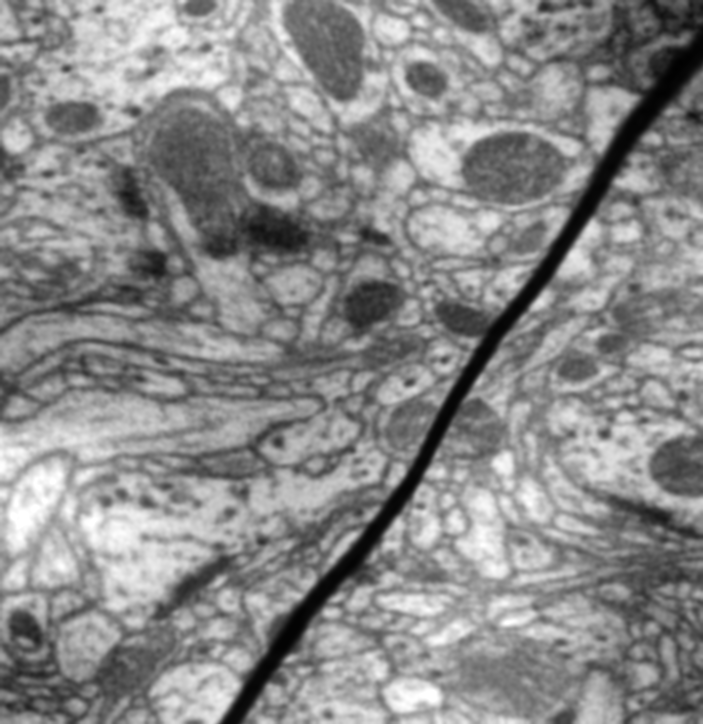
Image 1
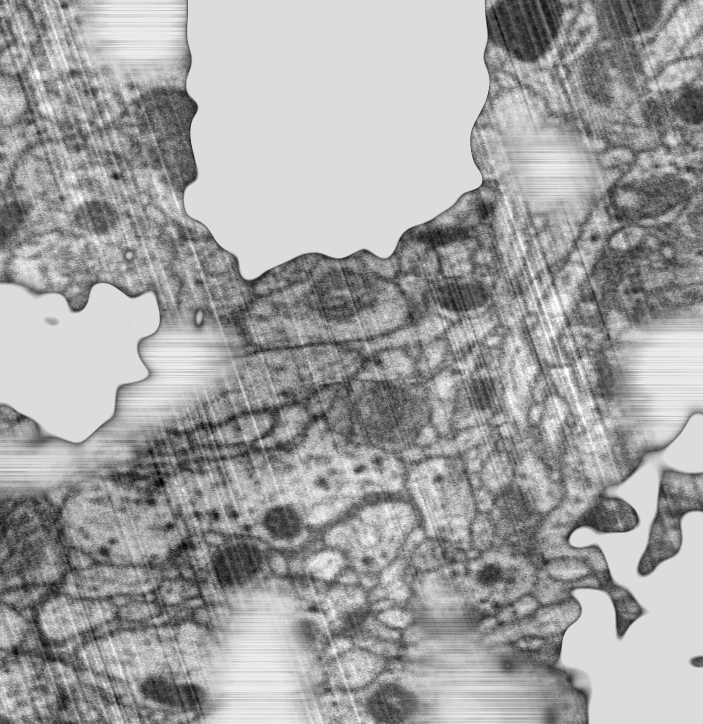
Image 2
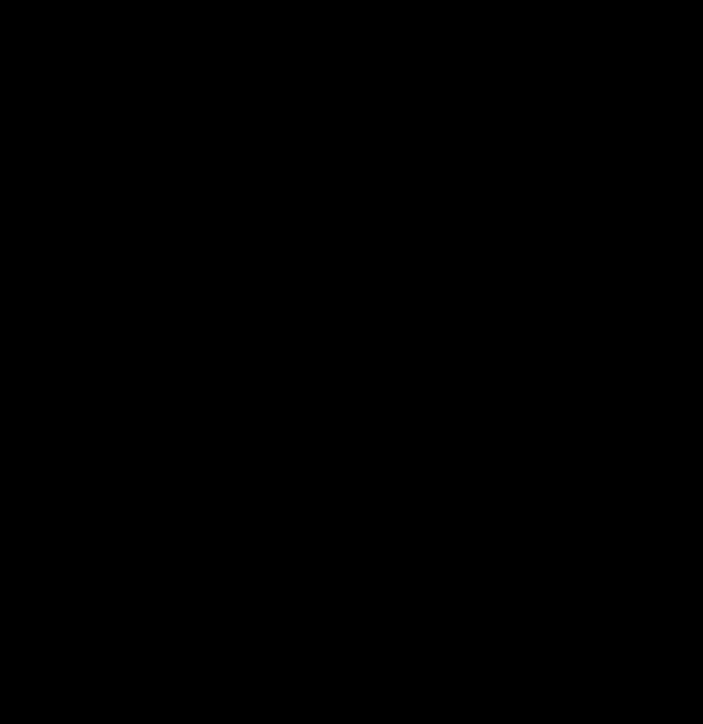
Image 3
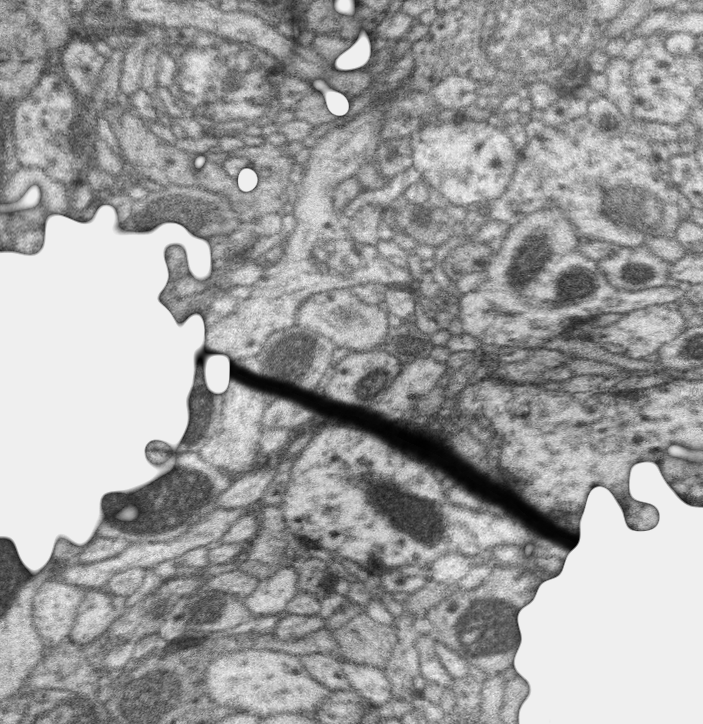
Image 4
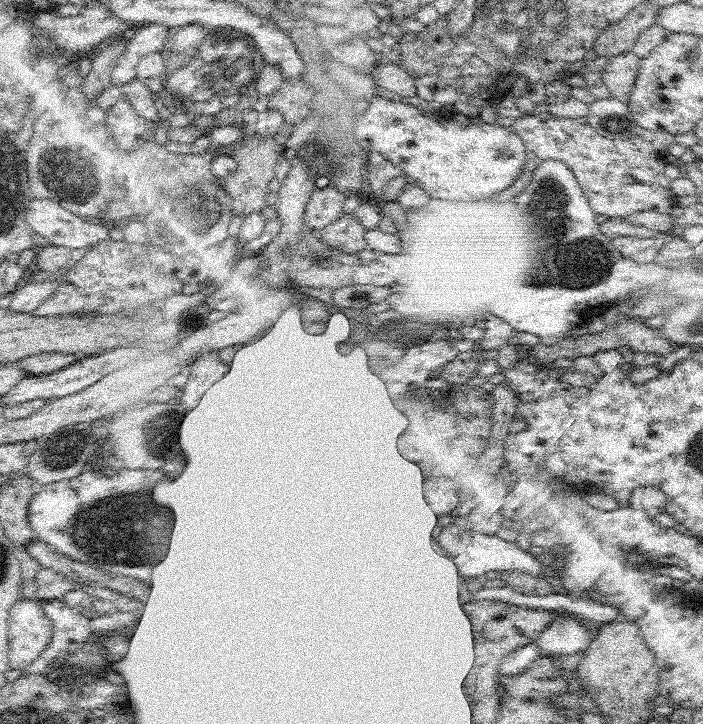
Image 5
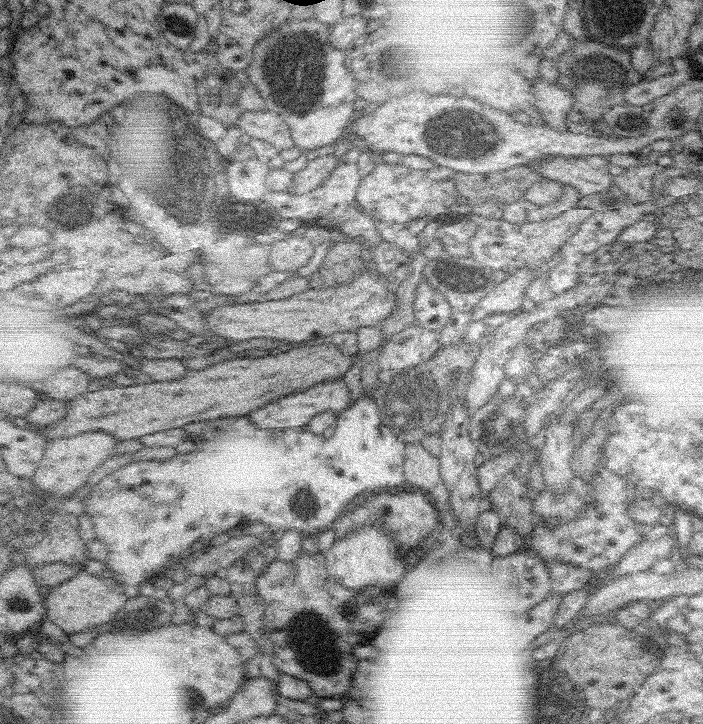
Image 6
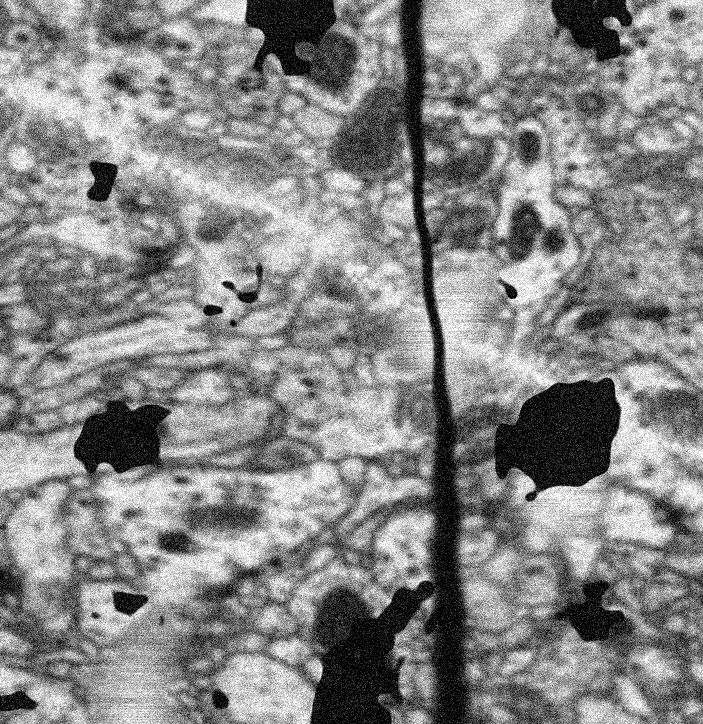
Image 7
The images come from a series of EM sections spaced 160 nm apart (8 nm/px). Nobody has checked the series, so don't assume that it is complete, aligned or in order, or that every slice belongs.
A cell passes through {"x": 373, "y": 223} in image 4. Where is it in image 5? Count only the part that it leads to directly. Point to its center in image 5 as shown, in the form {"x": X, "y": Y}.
{"x": 347, "y": 235}

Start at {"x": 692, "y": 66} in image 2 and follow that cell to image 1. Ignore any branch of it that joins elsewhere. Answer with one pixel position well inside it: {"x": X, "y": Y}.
{"x": 610, "y": 109}

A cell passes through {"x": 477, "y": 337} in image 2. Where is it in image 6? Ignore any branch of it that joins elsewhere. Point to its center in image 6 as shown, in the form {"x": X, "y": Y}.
{"x": 509, "y": 297}

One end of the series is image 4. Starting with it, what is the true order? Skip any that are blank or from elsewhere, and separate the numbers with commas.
4, 5, 7, 1, 6, 2

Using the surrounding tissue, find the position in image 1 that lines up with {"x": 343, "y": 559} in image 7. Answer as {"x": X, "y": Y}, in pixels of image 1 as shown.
{"x": 293, "y": 560}

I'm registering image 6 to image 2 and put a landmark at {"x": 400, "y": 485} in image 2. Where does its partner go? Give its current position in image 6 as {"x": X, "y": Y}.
{"x": 414, "y": 485}

